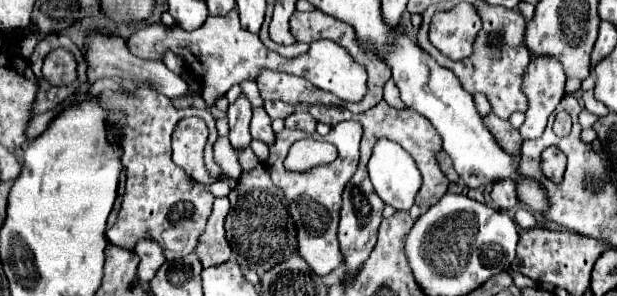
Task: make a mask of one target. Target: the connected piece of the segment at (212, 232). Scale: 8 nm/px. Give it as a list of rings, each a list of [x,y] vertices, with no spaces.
[[[228,198],[214,200],[210,220],[206,224],[206,230],[202,232],[202,236],[198,240],[196,250],[194,250],[204,268],[224,264],[232,254],[232,248],[224,236],[224,218],[226,218],[228,210],[230,210]]]

